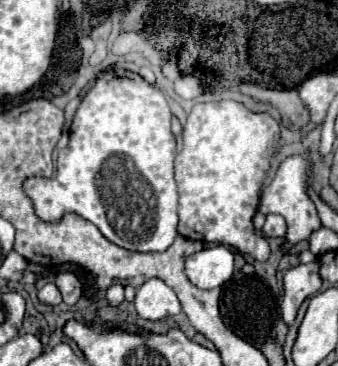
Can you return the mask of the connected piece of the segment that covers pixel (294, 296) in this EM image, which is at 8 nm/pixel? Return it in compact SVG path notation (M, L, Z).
M312 261L308 265L296 265L284 273L284 299L282 299L282 319L286 327L292 327L298 307L304 303L308 295L314 295L322 285L318 275L318 263Z

